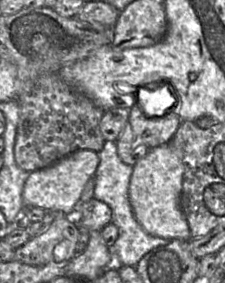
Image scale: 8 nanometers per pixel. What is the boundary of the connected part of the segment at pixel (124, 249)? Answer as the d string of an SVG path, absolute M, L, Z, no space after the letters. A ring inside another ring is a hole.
M106 141L101 151L98 152L98 156L99 164L94 174L93 198L106 203L110 207L112 211L111 222L119 231L119 236L111 247L111 253L114 256L114 261L121 266L135 267L145 254L155 248L167 245L171 240L149 234L136 220L128 194L133 167L123 163L119 158L116 141Z

